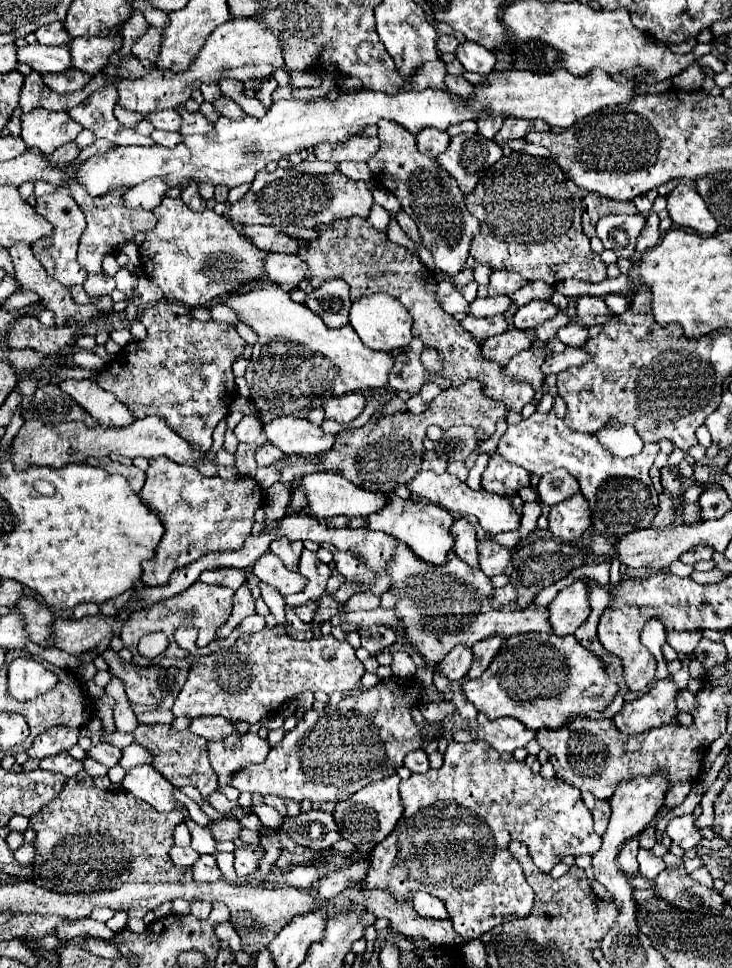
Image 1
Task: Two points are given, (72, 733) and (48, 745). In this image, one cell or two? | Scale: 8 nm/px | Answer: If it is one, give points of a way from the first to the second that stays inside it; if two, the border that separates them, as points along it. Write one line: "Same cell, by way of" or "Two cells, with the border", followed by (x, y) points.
Same cell, by way of (63, 742), (49, 748)

